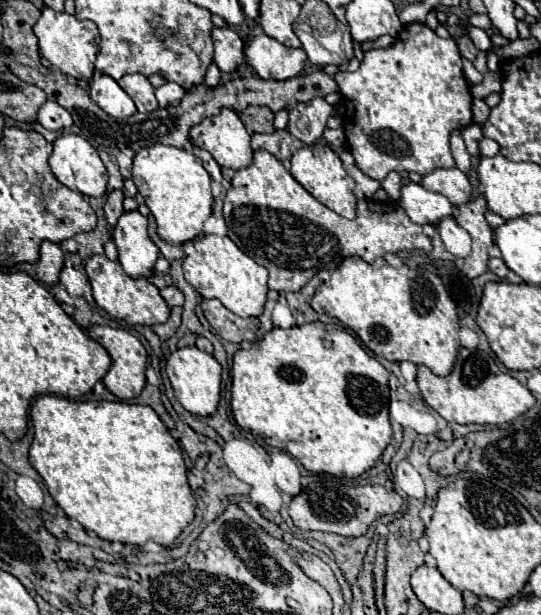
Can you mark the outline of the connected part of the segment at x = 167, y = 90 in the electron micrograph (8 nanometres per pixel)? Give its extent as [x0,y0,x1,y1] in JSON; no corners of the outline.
[156,82,184,106]

